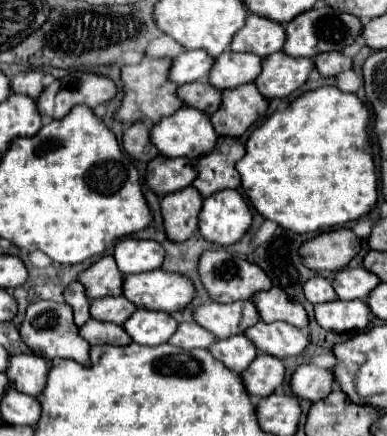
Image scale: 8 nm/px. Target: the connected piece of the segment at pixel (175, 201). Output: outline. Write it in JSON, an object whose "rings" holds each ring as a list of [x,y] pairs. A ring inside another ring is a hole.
{"rings":[[[193,186],[161,198],[163,226],[171,242],[185,242],[197,230],[197,216],[201,204],[203,196]]]}

